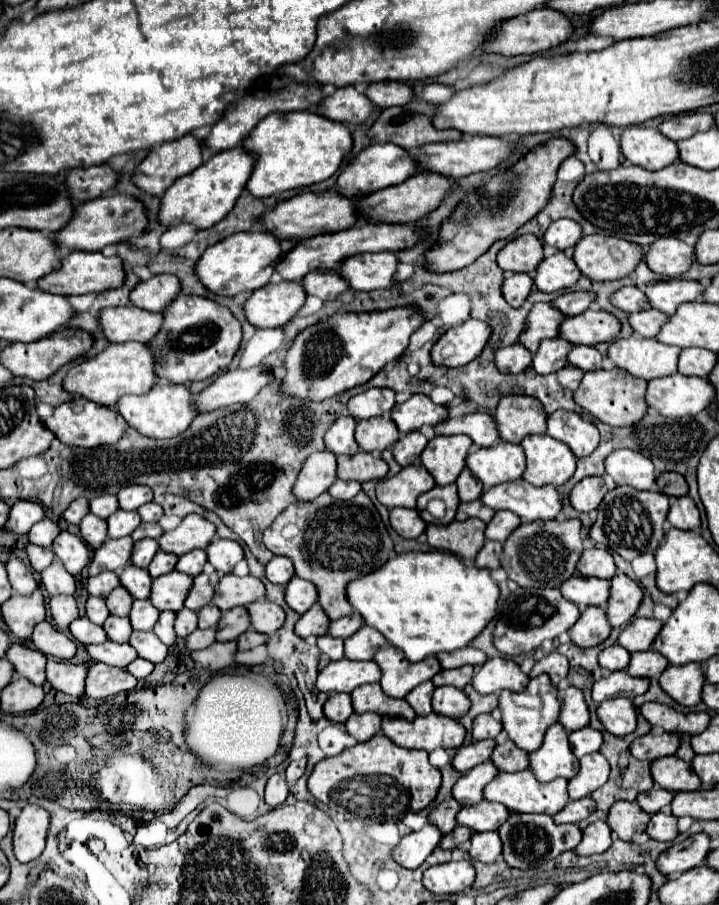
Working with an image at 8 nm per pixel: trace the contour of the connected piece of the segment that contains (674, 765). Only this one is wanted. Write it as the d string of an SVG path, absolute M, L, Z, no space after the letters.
M676 755L652 761L650 763L650 775L658 787L672 791L672 793L696 791L700 787L698 775L692 771L692 767L688 763L684 763Z

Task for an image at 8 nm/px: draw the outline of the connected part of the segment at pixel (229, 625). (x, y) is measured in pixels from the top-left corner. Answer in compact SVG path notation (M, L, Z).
M246 607L224 611L220 617L220 623L216 625L216 641L234 641L248 629L250 629L250 623L248 623Z

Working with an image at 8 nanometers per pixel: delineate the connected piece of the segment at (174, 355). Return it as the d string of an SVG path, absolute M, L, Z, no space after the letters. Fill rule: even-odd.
M178 295L164 309L164 323L160 333L156 333L146 343L146 347L156 357L156 377L168 379L176 385L184 385L188 381L204 381L216 375L220 369L226 369L240 347L240 339L240 323L226 307L198 295ZM164 341L168 349L164 349Z

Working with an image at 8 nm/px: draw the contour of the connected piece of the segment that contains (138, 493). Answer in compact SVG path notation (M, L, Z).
M128 485L118 491L118 505L124 511L136 511L140 505L152 501L152 489L144 485Z

